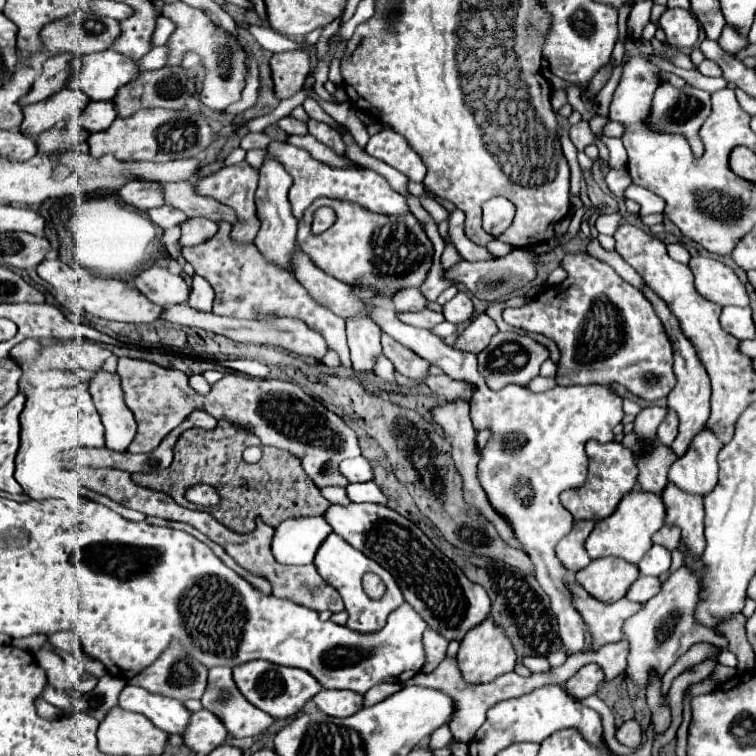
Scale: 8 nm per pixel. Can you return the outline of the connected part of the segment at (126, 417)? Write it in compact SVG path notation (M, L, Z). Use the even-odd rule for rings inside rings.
M98 370L88 382L94 406L104 424L106 446L116 452L124 452L136 434L136 422L124 402L120 376Z

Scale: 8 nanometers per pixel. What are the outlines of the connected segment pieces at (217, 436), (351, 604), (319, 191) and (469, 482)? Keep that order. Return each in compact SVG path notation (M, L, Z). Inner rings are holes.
M218 422L216 430L212 430L212 432L206 432L200 428L186 430L174 446L174 460L168 468L132 474L132 480L138 486L164 492L164 494L172 496L180 506L194 508L194 510L200 506L188 502L184 498L184 492L196 484L212 486L216 490L216 494L220 496L220 504L206 508L206 510L212 512L212 516L216 520L220 520L230 530L236 530L238 534L252 532L256 528L256 522L264 522L264 524L276 528L280 522L284 522L288 518L324 514L324 510L328 508L328 500L322 498L320 490L304 474L300 460L296 456L292 456L284 450L278 450L278 448L262 446L260 462L246 464L242 460L242 452L250 444L256 446L258 438L244 430L236 430L228 422Z
M330 534L326 540L324 540L324 546L320 546L320 550L316 552L316 558L314 558L314 564L318 568L318 574L330 584L334 586L342 600L344 600L344 606L346 606L346 612L348 612L348 622L346 626L350 630L356 630L356 632L366 632L366 634L372 634L376 630L382 630L384 624L386 624L386 616L398 608L404 598L402 598L402 592L398 588L398 584L394 582L394 578L390 576L388 570L384 570L378 562L366 558L362 552L358 552L356 548L352 548L348 542L344 542L342 538L338 538L336 534ZM364 572L374 572L382 578L382 582L386 584L386 594L382 600L370 600L364 590L362 590L362 574Z
M272 142L272 146L268 146L268 154L272 154L272 158L280 158L280 162L284 162L284 170L288 170L288 174L294 176L294 186L290 188L290 204L292 204L292 214L296 216L296 220L300 220L304 210L308 208L308 204L312 204L320 196L354 202L376 214L396 216L396 214L410 212L406 198L400 196L398 192L394 192L390 188L390 184L386 182L386 178L382 178L374 170L334 168L334 166L328 166L328 164L312 158L310 152L306 152L304 148L292 146L288 142Z
M464 400L446 402L446 404L442 404L442 406L438 406L438 408L432 410L434 422L438 422L438 424L444 428L444 432L452 438L452 458L454 458L456 470L462 474L464 500L466 500L470 506L474 506L480 514L484 514L484 516L494 524L494 528L496 528L498 534L504 538L504 542L508 542L508 546L512 546L512 548L516 548L516 550L518 550L518 548L524 550L524 546L520 546L520 542L516 542L516 536L514 536L514 530L512 530L510 522L508 522L502 514L496 514L496 510L492 510L492 504L488 502L488 496L484 494L484 488L480 486L480 480L478 480L478 474L476 474L478 462L480 462L480 448L478 448L478 444L476 444L476 430L474 430L474 426L472 426L472 420L470 420L468 410L470 410L470 406L468 406Z

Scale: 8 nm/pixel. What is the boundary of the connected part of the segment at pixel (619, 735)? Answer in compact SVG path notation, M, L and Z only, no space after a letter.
M628 720L624 722L618 730L616 730L616 740L624 746L632 746L632 748L638 748L642 744L642 730L638 726L638 722L634 720Z

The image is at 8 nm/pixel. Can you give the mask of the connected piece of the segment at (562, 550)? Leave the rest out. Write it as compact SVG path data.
M578 520L578 522L574 522L570 534L566 534L566 538L562 542L558 542L558 546L556 546L558 560L572 574L590 564L590 558L588 558L588 554L584 550L584 540L594 530L594 524L596 524L594 520Z

